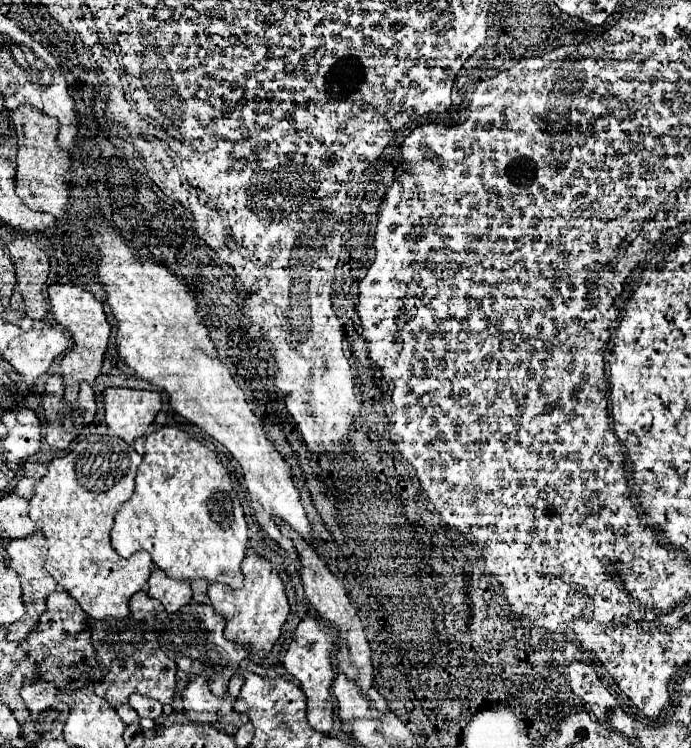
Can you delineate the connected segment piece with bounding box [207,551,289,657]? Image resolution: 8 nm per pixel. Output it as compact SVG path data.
M253 551L247 553L243 561L243 575L245 575L245 585L241 589L231 589L229 585L221 583L211 583L207 595L215 611L227 619L225 635L241 645L249 645L251 653L265 657L271 651L273 643L279 639L281 625L289 615L285 583L277 567L271 563L271 559L261 557Z

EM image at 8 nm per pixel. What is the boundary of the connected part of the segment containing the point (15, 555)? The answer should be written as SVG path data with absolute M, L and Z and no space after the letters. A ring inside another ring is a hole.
M33 533L33 537L25 537L25 539L13 539L7 545L7 553L11 557L9 567L19 575L21 581L21 601L25 605L25 617L19 619L17 623L9 625L9 639L25 639L29 637L29 633L35 629L41 613L47 609L47 597L55 591L57 583L55 579L49 575L49 571L45 569L45 559L47 559L47 539L41 533Z

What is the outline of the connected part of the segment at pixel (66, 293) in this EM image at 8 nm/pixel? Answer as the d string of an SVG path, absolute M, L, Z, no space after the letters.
M49 285L49 303L53 317L67 327L67 331L73 337L71 351L65 353L61 359L61 375L65 379L65 387L79 387L81 381L93 383L101 371L103 357L107 351L107 341L111 335L111 325L105 317L103 305L99 299L95 299L89 291L77 287L77 285Z

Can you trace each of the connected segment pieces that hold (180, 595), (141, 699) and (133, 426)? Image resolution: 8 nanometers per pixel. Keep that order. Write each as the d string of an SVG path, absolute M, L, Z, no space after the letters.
M153 569L149 577L149 595L163 603L163 607L173 613L179 607L191 603L193 589L189 581L175 581L169 579L161 569Z
M131 695L129 697L129 705L137 711L139 717L149 717L149 719L157 719L163 713L163 705L151 697L145 695Z
M109 387L103 391L105 421L109 431L129 445L147 433L155 415L161 411L161 393Z

